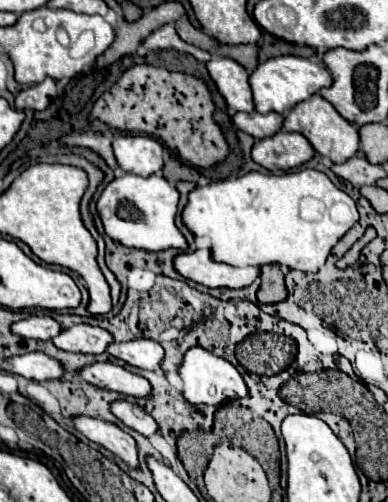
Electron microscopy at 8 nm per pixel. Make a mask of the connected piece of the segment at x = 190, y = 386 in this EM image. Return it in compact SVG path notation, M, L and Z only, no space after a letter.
M193 346L183 354L183 360L179 364L179 376L183 380L183 396L191 404L209 404L209 406L219 406L221 402L227 400L237 400L247 396L247 386L239 370L225 358L215 356L203 346Z

